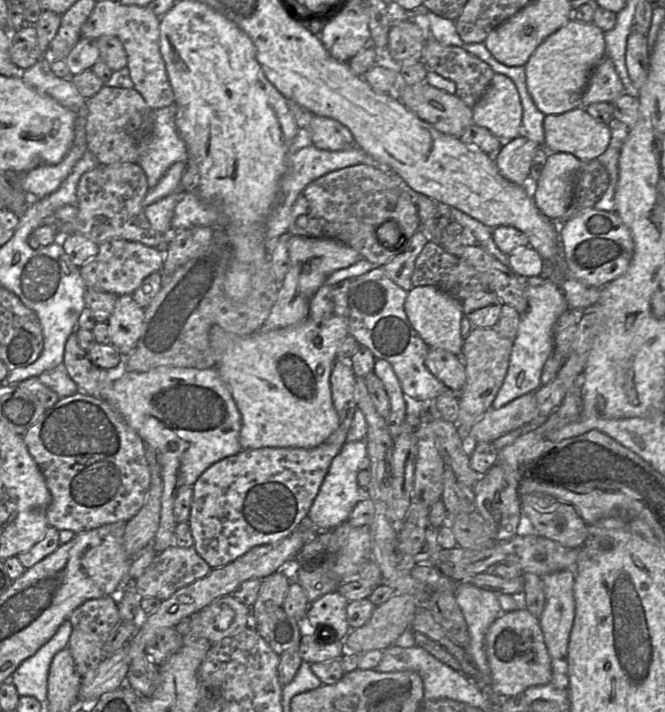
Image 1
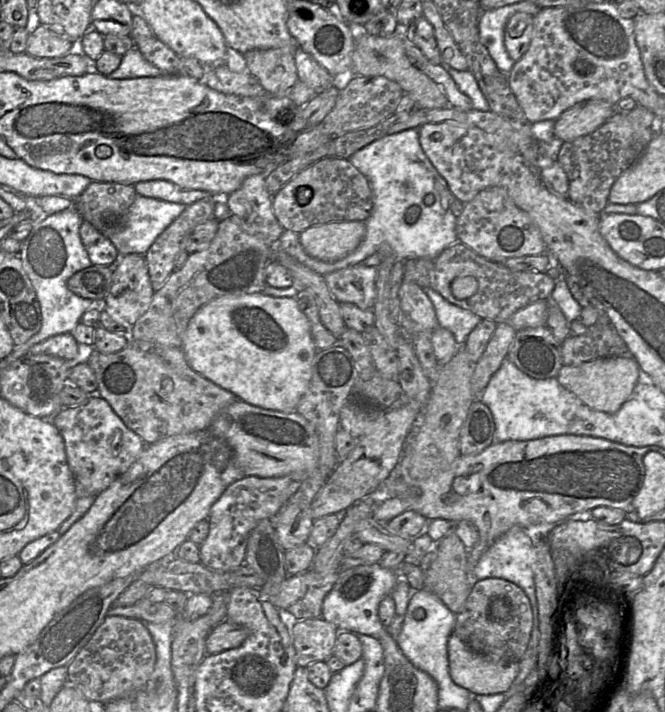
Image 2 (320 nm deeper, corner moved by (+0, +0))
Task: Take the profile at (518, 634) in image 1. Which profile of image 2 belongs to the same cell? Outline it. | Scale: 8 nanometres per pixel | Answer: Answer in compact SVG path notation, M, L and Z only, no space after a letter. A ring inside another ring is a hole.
M454 631L447 643L454 683L474 695L506 693L519 673L519 662L496 662L472 650Z

